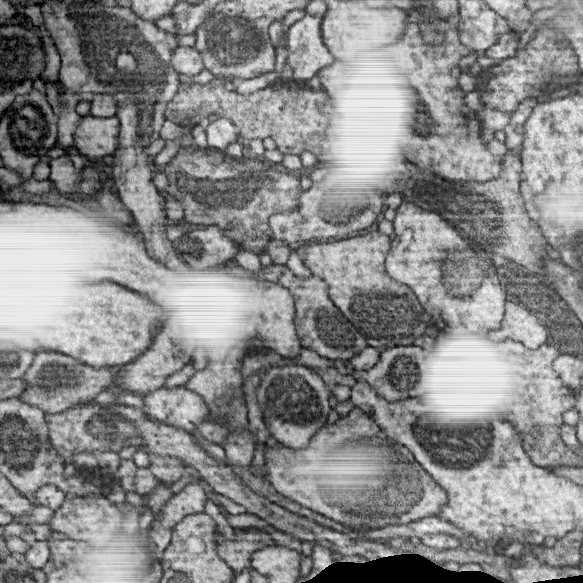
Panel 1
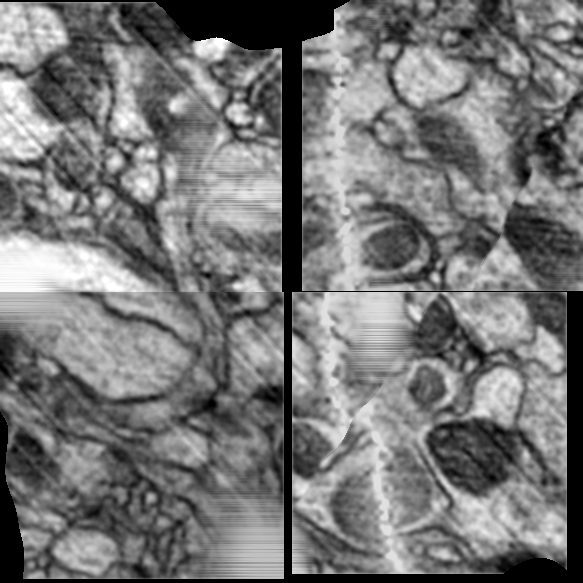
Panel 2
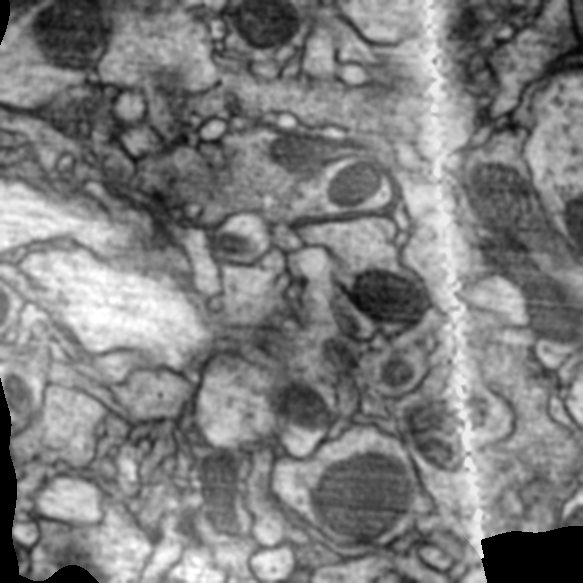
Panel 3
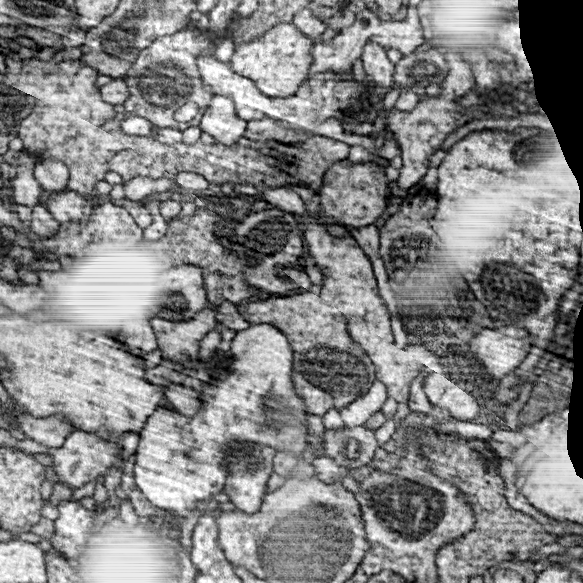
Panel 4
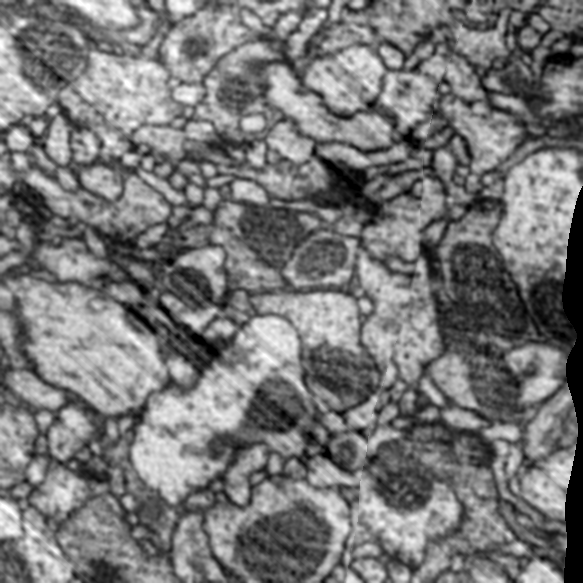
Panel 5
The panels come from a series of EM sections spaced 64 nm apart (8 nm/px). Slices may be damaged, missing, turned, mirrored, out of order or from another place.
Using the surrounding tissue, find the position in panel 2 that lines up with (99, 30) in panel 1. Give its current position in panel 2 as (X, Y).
(154, 73)

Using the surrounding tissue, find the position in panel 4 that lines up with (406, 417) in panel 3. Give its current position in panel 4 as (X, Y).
(362, 490)

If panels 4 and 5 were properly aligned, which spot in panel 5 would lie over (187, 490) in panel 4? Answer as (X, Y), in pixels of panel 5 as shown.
(178, 471)

